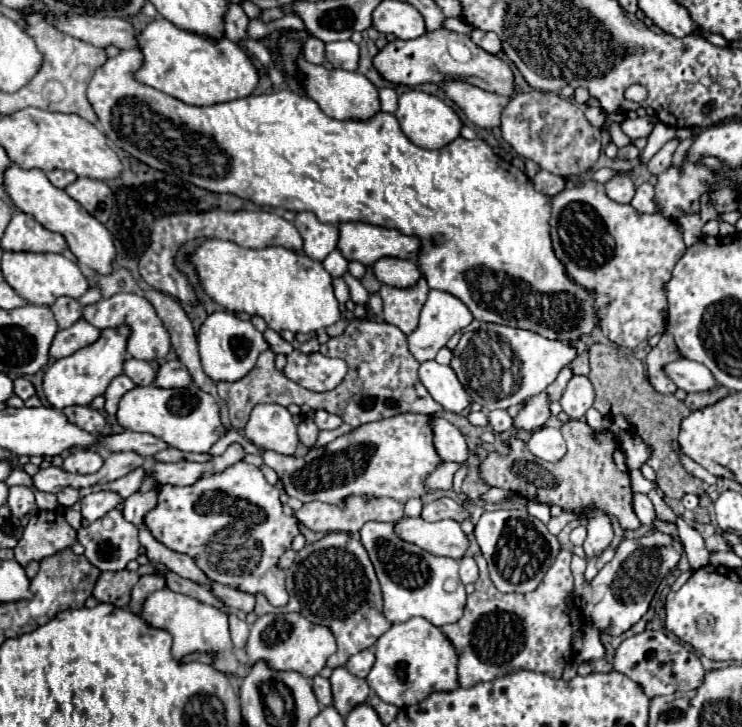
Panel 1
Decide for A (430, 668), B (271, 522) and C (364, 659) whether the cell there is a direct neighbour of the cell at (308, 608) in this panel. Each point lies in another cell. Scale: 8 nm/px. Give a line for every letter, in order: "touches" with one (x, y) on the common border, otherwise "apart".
A: touches (382, 634)
B: touches (286, 590)
C: touches (357, 653)

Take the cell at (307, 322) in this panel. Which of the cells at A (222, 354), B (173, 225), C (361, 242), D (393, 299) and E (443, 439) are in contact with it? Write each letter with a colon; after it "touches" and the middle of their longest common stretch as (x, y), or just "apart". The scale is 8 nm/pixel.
A: touches (230, 311)
B: touches (248, 246)
C: apart
D: apart
E: apart

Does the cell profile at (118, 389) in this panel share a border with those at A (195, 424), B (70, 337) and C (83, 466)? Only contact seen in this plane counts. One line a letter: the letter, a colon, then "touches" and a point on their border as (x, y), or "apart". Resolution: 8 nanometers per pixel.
A: touches (120, 399)
B: apart
C: apart

